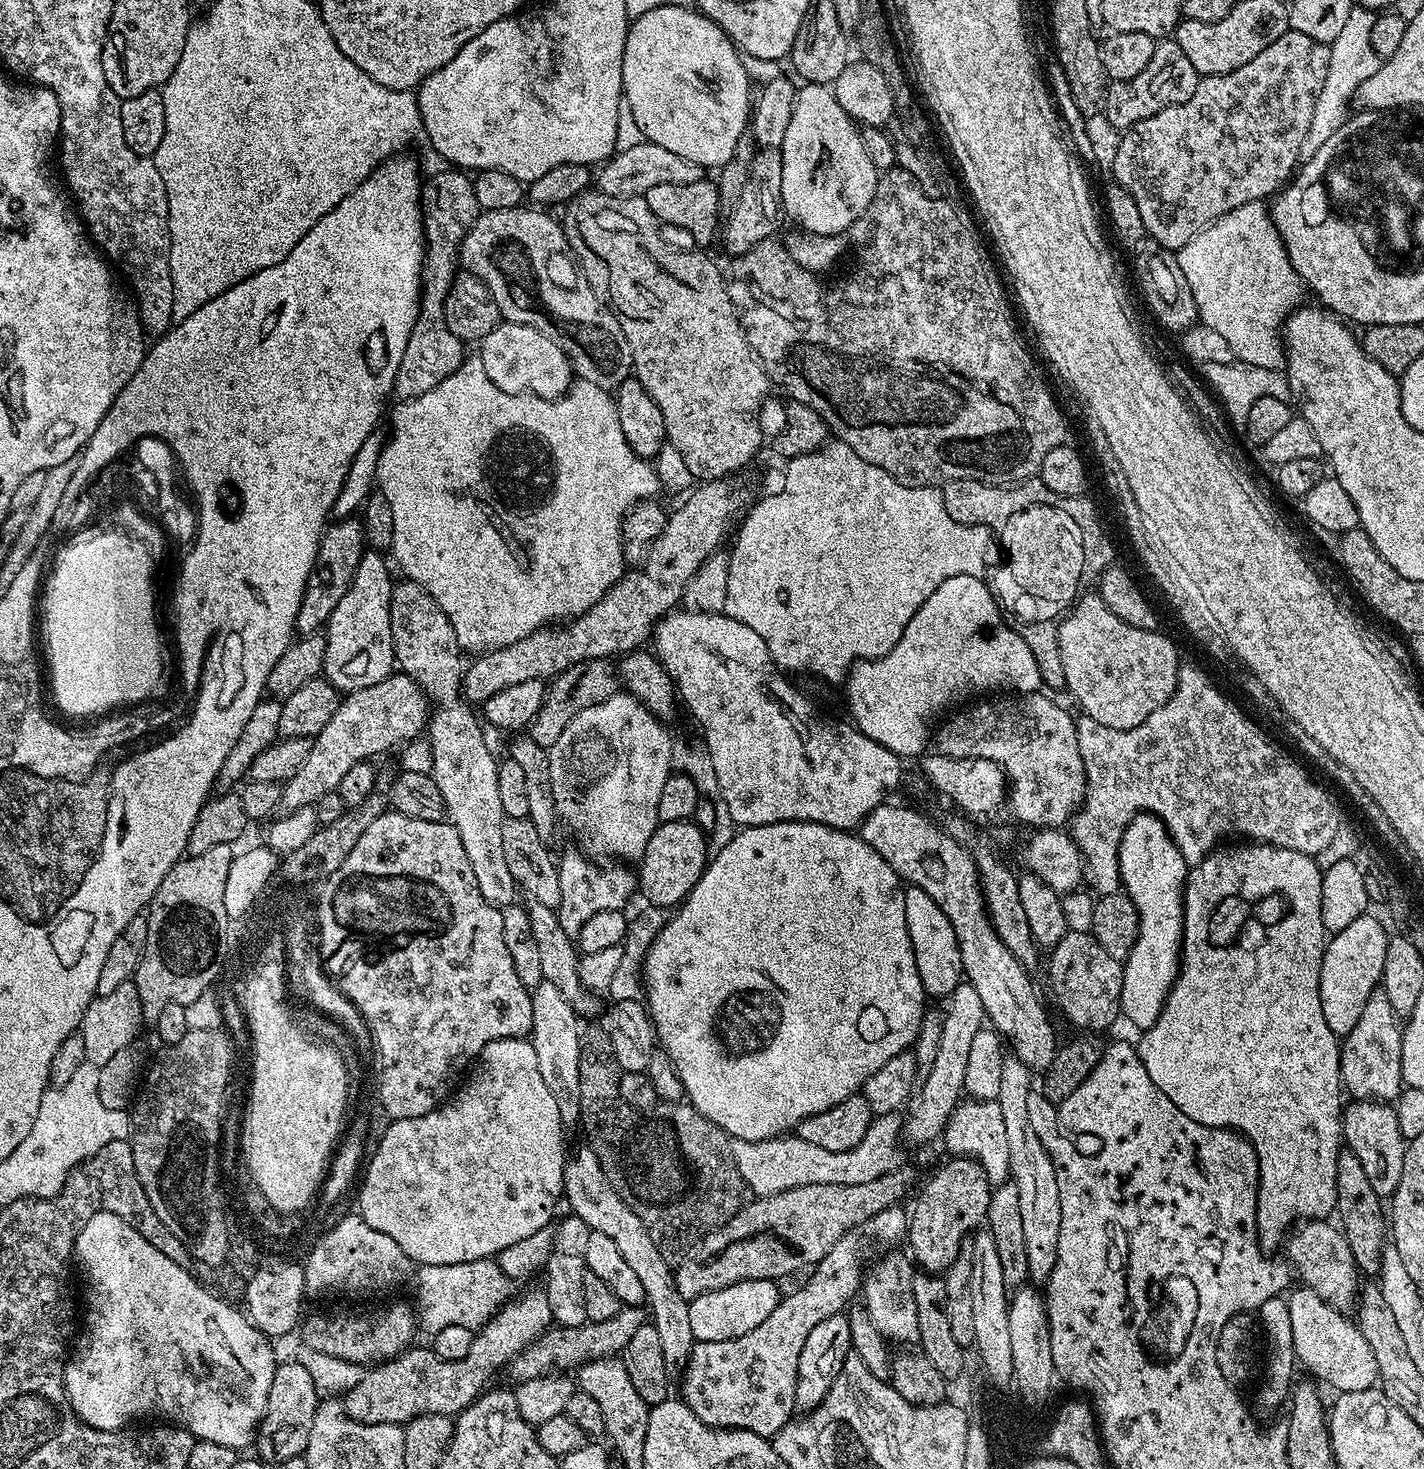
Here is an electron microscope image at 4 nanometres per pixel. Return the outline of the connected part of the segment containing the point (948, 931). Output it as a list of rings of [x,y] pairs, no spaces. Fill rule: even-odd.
[[[920,888],[907,889],[904,905],[906,906],[906,930],[910,934],[910,946],[914,950],[914,962],[918,968],[918,978],[924,988],[925,997],[940,996],[947,998],[962,983],[960,967],[960,948],[956,944],[956,935],[950,918]]]

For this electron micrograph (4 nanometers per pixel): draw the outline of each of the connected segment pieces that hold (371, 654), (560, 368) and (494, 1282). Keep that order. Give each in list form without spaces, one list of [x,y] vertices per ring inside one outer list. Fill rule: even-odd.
[[[366,550],[360,555],[350,586],[346,594],[342,594],[342,602],[334,606],[326,625],[326,658],[322,676],[344,694],[374,686],[394,672],[396,651],[390,634],[394,577],[388,573],[384,556],[380,550]]]
[[[497,322],[478,342],[478,355],[490,382],[503,392],[531,394],[547,400],[567,393],[574,380],[572,363],[559,346],[546,338],[534,326]]]
[[[491,1259],[471,1260],[457,1264],[422,1264],[415,1269],[416,1306],[414,1316],[418,1328],[428,1332],[429,1337],[446,1330],[446,1326],[466,1326],[476,1330],[505,1303],[509,1295],[509,1277],[500,1271]],[[505,1295],[505,1296],[504,1296]]]

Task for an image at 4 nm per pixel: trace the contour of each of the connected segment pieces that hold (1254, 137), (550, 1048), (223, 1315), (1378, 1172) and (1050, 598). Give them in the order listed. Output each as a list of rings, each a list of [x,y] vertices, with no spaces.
[[[1288,31],[1278,38],[1278,42],[1270,42],[1262,54],[1250,58],[1246,66],[1238,66],[1238,70],[1217,76],[1201,76],[1194,94],[1186,98],[1186,102],[1166,106],[1166,110],[1158,110],[1150,118],[1138,122],[1133,128],[1127,129],[1120,140],[1120,145],[1116,148],[1116,153],[1112,156],[1112,176],[1119,187],[1125,188],[1132,195],[1134,202],[1138,206],[1138,214],[1142,214],[1144,231],[1149,237],[1157,240],[1159,247],[1164,250],[1177,250],[1186,246],[1194,234],[1198,234],[1204,228],[1210,226],[1216,220],[1222,218],[1228,211],[1236,207],[1242,207],[1249,201],[1260,202],[1263,196],[1271,197],[1279,193],[1280,189],[1287,185],[1294,175],[1294,169],[1301,162],[1300,151],[1302,142],[1306,138],[1306,130],[1310,130],[1310,118],[1314,118],[1314,102],[1326,82],[1326,70],[1330,66],[1331,47],[1314,38],[1306,38],[1306,34],[1298,34]]]
[[[541,979],[531,989],[532,997],[532,1030],[530,1042],[534,1046],[536,1059],[536,1074],[546,1082],[552,1092],[554,1108],[557,1113],[569,1112],[572,1118],[579,1117],[580,1103],[578,1102],[578,1058],[580,1057],[580,1033],[582,1023],[572,1009],[573,1001],[554,986],[554,982]]]
[[[96,1216],[96,1220],[84,1228],[84,1236],[80,1236],[80,1260],[84,1260],[84,1272],[88,1272],[88,1332],[92,1332],[92,1340],[88,1340],[88,1352],[84,1352],[84,1360],[74,1362],[74,1366],[64,1372],[64,1390],[72,1411],[89,1428],[112,1432],[127,1429],[128,1416],[136,1416],[140,1422],[147,1421],[148,1416],[161,1416],[161,1421],[186,1429],[196,1440],[218,1442],[221,1446],[243,1450],[252,1439],[257,1439],[258,1429],[264,1423],[268,1411],[270,1388],[278,1363],[272,1353],[269,1337],[257,1330],[239,1307],[231,1308],[219,1295],[204,1296],[204,1292],[200,1292],[200,1288],[196,1288],[196,1284],[192,1284],[192,1280],[188,1280],[188,1276],[176,1268],[176,1264],[168,1264],[160,1252],[152,1252],[152,1246],[138,1241],[135,1234],[128,1232],[128,1228],[124,1228],[124,1224],[120,1224],[120,1220],[114,1216]]]
[[[1376,1099],[1352,1100],[1342,1108],[1342,1140],[1347,1151],[1358,1158],[1362,1171],[1366,1174],[1374,1194],[1382,1198],[1391,1197],[1398,1186],[1398,1178],[1402,1178],[1402,1162],[1406,1141],[1398,1126],[1395,1107],[1391,1103]]]
[[[1029,504],[1001,524],[998,535],[1000,548],[1004,551],[1004,561],[997,566],[996,573],[990,579],[990,587],[1003,611],[1008,614],[1013,612],[1018,619],[1025,620],[1028,624],[1044,624],[1047,620],[1055,621],[1063,617],[1073,607],[1077,599],[1076,591],[1080,588],[1080,579],[1086,576],[1080,521],[1070,518],[1067,507]]]

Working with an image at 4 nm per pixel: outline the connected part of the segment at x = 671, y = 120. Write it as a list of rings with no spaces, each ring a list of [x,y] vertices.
[[[685,7],[656,8],[654,11],[635,17],[629,23],[628,33],[626,34],[626,46],[622,54],[623,99],[630,106],[630,110],[634,114],[634,122],[638,122],[638,126],[643,130],[647,143],[662,146],[665,150],[671,150],[672,153],[678,154],[679,157],[686,158],[690,162],[700,165],[701,169],[708,170],[708,168],[722,167],[735,154],[736,147],[740,144],[740,139],[746,136],[746,129],[750,124],[750,96],[748,100],[750,81],[740,61],[741,53],[736,45],[732,43],[731,38],[709,16],[704,15],[699,10],[691,10],[692,12],[689,10],[691,9]]]

